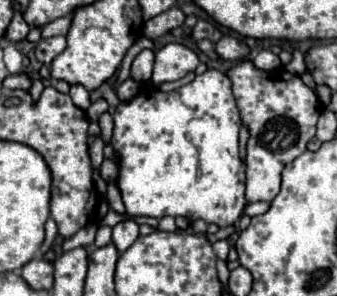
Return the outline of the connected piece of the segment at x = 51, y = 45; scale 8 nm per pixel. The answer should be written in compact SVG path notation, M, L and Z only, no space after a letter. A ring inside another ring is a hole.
M54 36L54 38L46 38L46 40L40 40L36 44L36 58L50 66L50 62L66 48L66 38L64 36Z

